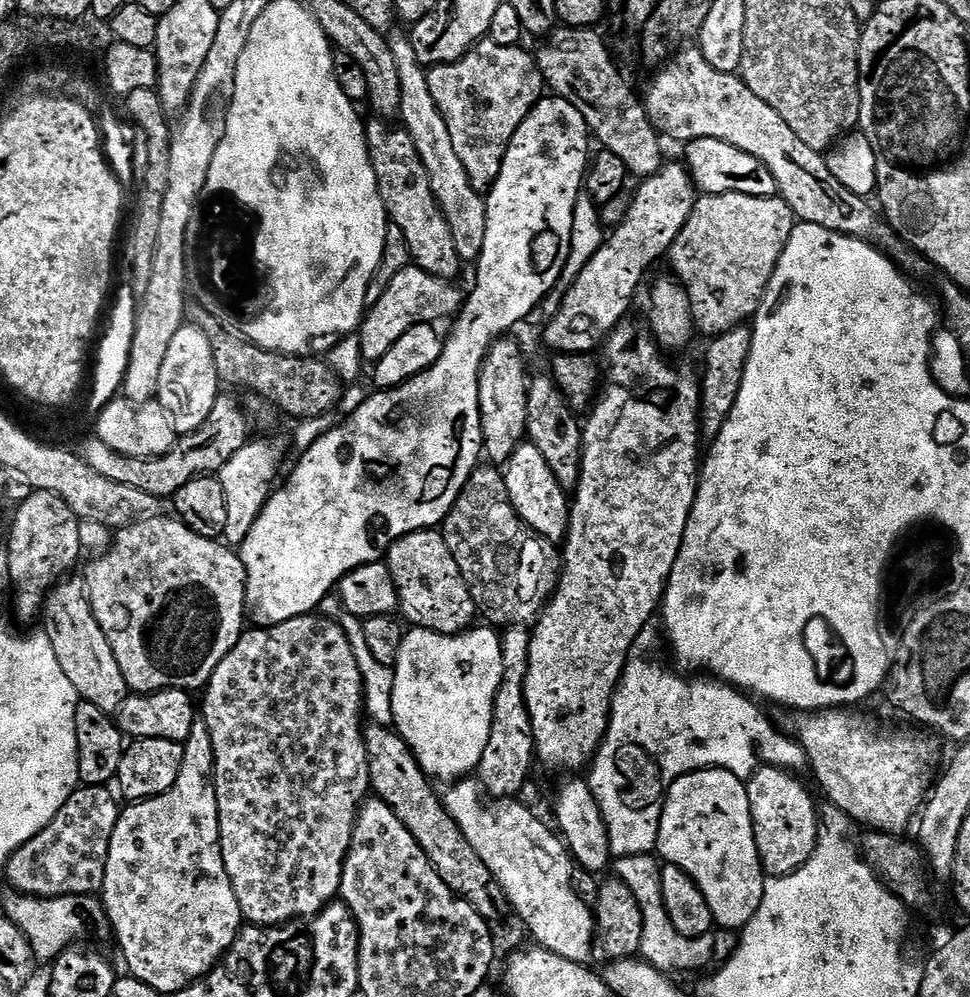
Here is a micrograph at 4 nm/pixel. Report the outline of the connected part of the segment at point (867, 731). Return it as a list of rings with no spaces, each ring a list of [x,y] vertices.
[[[796,710],[785,718],[783,731],[791,734],[806,750],[808,768],[816,775],[822,791],[828,800],[840,812],[849,816],[849,821],[857,820],[865,824],[865,829],[886,832],[889,834],[903,833],[908,823],[917,819],[923,809],[926,797],[934,784],[934,776],[928,771],[936,764],[935,739],[924,736],[911,736],[908,732],[880,732],[880,728],[868,716],[856,712],[860,710]]]

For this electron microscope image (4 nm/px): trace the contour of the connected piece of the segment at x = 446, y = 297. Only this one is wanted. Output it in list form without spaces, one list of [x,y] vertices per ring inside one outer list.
[[[415,266],[402,270],[402,274],[397,274],[394,282],[386,286],[386,294],[382,294],[382,298],[365,311],[360,322],[358,333],[363,359],[368,362],[380,360],[382,354],[386,354],[386,350],[390,350],[390,346],[394,346],[394,342],[398,342],[398,338],[402,338],[402,334],[406,334],[406,330],[415,324],[435,325],[436,320],[455,317],[466,299],[465,293],[460,293],[456,286],[451,280],[431,276],[426,274],[426,270]]]

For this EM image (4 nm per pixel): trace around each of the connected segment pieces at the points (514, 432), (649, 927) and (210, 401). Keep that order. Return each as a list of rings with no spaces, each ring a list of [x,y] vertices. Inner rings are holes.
[[[512,338],[496,340],[488,348],[482,362],[478,378],[478,406],[482,418],[483,455],[488,456],[493,465],[503,466],[508,463],[510,454],[525,443],[528,427],[526,426],[526,402],[528,401],[528,382],[530,371],[524,365],[524,352]]]
[[[650,854],[628,855],[617,857],[612,864],[613,875],[630,888],[642,912],[642,937],[639,946],[639,957],[665,974],[672,972],[692,972],[706,967],[714,958],[716,952],[716,934],[711,931],[688,939],[674,930],[673,923],[666,914],[661,890],[661,865]]]
[[[185,326],[178,330],[178,334],[174,334],[174,338],[170,342],[170,350],[166,350],[166,358],[162,362],[162,374],[158,374],[156,395],[159,404],[168,411],[168,416],[172,419],[177,433],[193,432],[198,430],[198,426],[202,426],[202,422],[206,422],[210,410],[214,410],[214,402],[222,395],[222,381],[214,362],[212,340],[204,333],[203,327]]]

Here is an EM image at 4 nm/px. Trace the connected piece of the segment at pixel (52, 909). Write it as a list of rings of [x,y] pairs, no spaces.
[[[9,891],[4,900],[3,915],[19,926],[22,934],[32,947],[37,961],[51,962],[67,948],[79,945],[84,935],[108,936],[110,925],[104,913],[104,905],[95,895],[90,896],[59,896],[58,898],[42,898],[26,896],[22,892]]]

